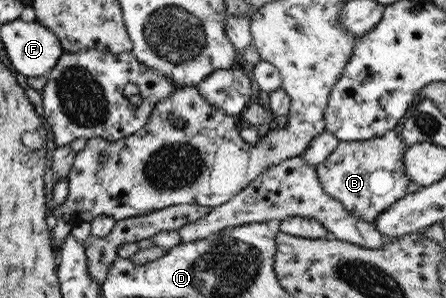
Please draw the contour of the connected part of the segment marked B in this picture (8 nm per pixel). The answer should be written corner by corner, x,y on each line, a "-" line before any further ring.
393,131
379,137
366,139
366,141
337,142
336,148
329,153
322,164
315,167
318,182
320,182
322,190
328,196
339,201
350,215
354,215
368,224
374,224
382,211
406,195
406,185
408,185
409,179
406,177
403,167
405,147
406,145

